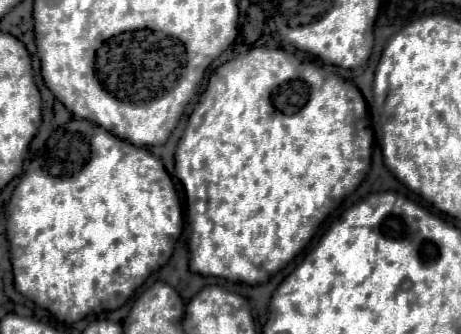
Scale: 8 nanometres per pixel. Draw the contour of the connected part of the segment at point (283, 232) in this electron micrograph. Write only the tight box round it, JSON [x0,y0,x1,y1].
[175,46,374,283]

